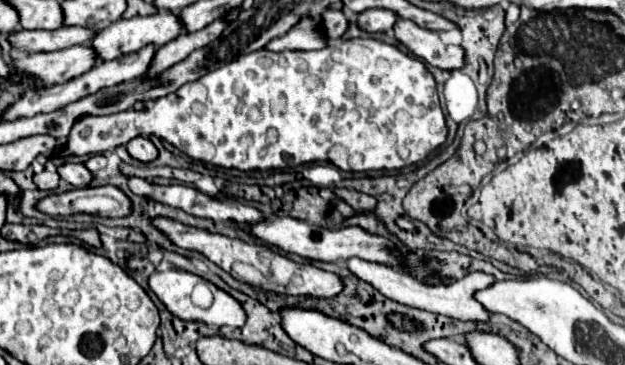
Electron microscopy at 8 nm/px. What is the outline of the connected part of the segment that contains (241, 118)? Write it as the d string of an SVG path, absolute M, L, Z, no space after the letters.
M367 37L367 39L347 39L347 41L341 43L341 47L331 45L331 47L319 49L319 51L281 51L281 53L273 53L273 51L261 49L261 51L253 51L249 55L241 55L239 59L235 59L235 63L227 63L227 65L203 75L195 83L183 85L179 91L175 91L171 95L165 95L163 99L157 99L155 103L149 103L141 111L131 109L131 111L123 111L119 115L103 115L103 117L81 119L71 129L71 135L67 137L67 149L63 151L63 155L105 153L109 149L115 149L119 145L129 143L133 137L155 135L159 139L165 139L167 143L171 143L173 147L177 147L179 151L183 151L185 155L189 155L195 161L209 163L209 165L215 165L215 167L225 167L225 169L269 171L269 169L291 169L291 167L299 167L299 165L307 165L307 163L331 163L341 171L397 171L397 169L403 169L403 167L425 161L437 147L441 147L447 141L447 131L449 129L447 129L447 121L445 121L445 115L443 115L443 109L441 109L441 103L439 103L437 83L435 83L435 77L429 73L427 65L421 59L403 53L395 45L389 45L389 43L383 43L379 39Z

